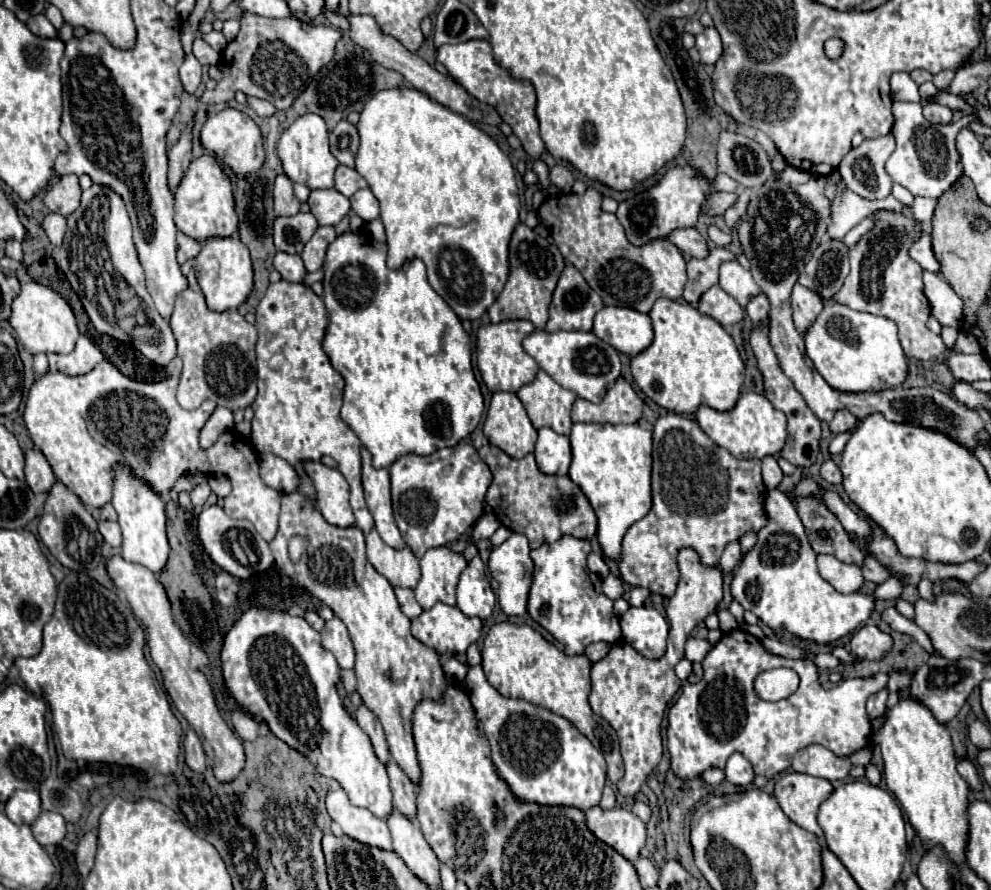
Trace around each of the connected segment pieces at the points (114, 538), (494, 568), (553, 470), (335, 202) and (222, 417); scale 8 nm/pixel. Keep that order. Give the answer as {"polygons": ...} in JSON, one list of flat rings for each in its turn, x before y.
{"polygons":[[[100,521,98,529,104,537,106,543,110,543,112,547,120,547,122,545,122,535,120,535,120,525,114,521]],[[512,533,512,537,508,541,494,547,490,553,490,559,488,559,488,571,500,583,498,603,500,603,502,613,508,617,524,615,526,603,528,603,528,585,532,583,532,559,530,559,528,539,520,533]],[[542,427,538,431,534,457,538,469,544,475,568,475,568,467,572,461,570,439,554,433,550,427]],[[336,189,326,191,312,191,310,199,310,213,316,217,318,225,338,225,344,215,350,211,350,201]],[[218,407,218,409,210,415,210,419,208,419,206,425,202,427,202,431,200,431,200,447,202,447,202,449,210,449,222,433,232,431,232,429,234,429,232,411,226,409,226,407]]]}

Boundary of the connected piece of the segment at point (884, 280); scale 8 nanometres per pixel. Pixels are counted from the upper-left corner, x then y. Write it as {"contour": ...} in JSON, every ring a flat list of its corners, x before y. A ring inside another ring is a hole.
{"contour":[[878,211,876,217,880,217,880,221,876,221,876,229,872,229,872,233,868,233,868,237,864,237,856,249,850,249,852,271,836,295,836,303,854,311,892,319,898,325,898,337,904,355,928,363,946,355,946,347,942,337,926,327,926,319,930,317,930,303,924,295,922,267,908,255,908,249,916,239,918,223,908,213]]}

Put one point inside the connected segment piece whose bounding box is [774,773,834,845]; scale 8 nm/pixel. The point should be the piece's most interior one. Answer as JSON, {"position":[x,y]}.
{"position":[799,795]}

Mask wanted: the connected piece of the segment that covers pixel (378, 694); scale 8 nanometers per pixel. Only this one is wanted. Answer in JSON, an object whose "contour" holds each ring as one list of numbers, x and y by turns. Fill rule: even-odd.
{"contour":[[284,493,282,495,282,509,280,509,280,527,276,537,270,541,270,549,274,553,276,565,294,581,298,581,306,591,310,591,316,599,320,599,324,605,328,605,336,617,344,621,348,627,350,639,354,643,356,651,356,679,358,679,358,693,362,697,362,703,378,717,382,723,382,729,388,739,390,755,392,759,400,765,400,769,408,775,408,779,418,785,420,783,420,763,416,757,416,747,412,739,412,711,422,699,432,699,432,701,442,701,446,683,444,683,444,671,440,665,440,657,436,655,434,649,428,649,424,643,416,641,410,633,410,619,400,613,396,595,392,585,388,583,386,577,382,577,366,559,366,543,364,543,364,533,358,527,348,527,340,529,334,525,328,525,320,511,300,497,300,493],[300,535,308,539,306,553,300,557,298,563,292,563,288,557,288,541]]}

